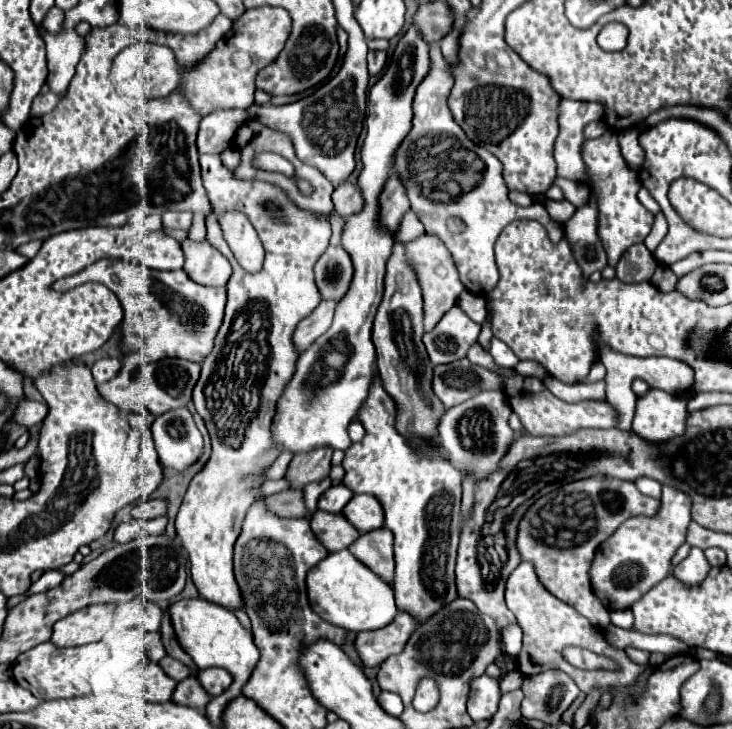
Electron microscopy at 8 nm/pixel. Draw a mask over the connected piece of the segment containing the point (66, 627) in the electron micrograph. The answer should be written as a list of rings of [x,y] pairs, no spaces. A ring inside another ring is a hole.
[[[90,605],[54,623],[52,643],[58,647],[78,647],[100,641],[110,629],[116,605]]]

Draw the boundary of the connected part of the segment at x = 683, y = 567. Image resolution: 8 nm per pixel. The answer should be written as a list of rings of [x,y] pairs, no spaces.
[[[692,547],[690,555],[682,563],[678,563],[672,573],[680,583],[698,585],[702,583],[702,579],[706,579],[708,571],[710,571],[710,563],[704,557],[704,551],[698,547]]]

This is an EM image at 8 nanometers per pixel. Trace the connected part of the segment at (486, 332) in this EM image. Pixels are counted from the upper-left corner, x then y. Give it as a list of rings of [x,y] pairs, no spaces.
[[[487,311],[486,323],[482,325],[481,332],[478,337],[478,343],[482,343],[482,349],[486,349],[486,351],[488,351],[488,347],[490,347],[490,341],[492,337],[493,337],[493,332],[490,321],[490,311]]]

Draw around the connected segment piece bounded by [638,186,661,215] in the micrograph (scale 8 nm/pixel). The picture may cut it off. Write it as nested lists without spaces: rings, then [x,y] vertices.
[[[644,186],[638,192],[638,199],[653,215],[661,211],[658,203],[651,197],[649,191]]]

